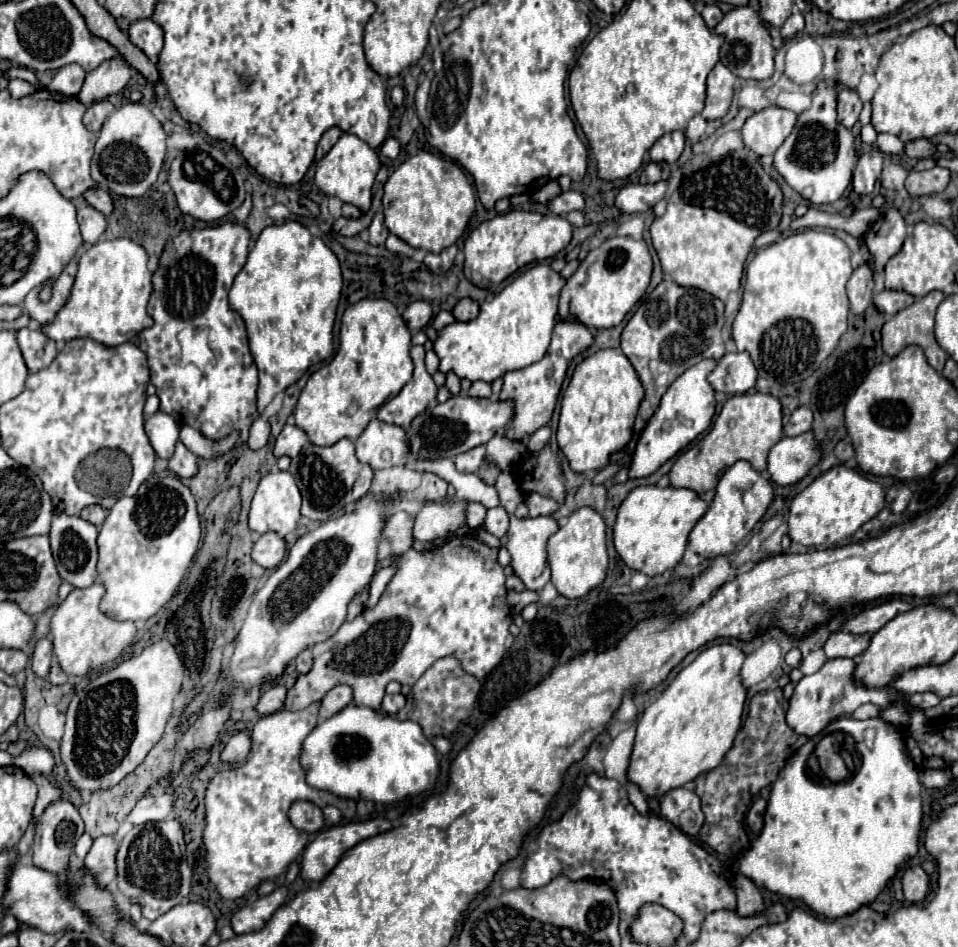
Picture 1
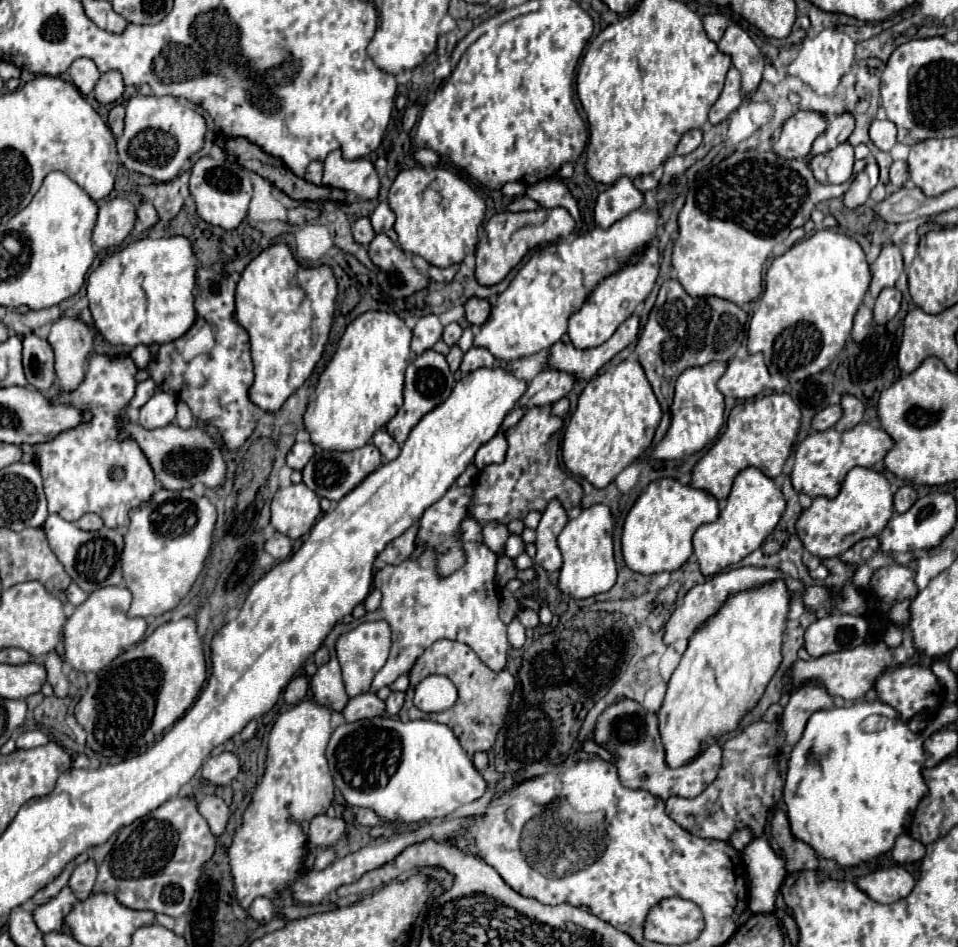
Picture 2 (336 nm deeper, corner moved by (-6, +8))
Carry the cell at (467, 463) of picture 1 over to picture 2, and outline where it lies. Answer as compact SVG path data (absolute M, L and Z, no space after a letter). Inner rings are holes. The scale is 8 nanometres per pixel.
M496 433L494 439L490 439L488 443L484 443L476 457L474 457L474 465L478 469L484 469L486 465L492 465L492 463L502 463L506 457L506 439L502 433Z

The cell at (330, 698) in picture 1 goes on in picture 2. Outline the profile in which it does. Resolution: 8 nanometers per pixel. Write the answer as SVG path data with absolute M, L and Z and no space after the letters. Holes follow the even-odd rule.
M362 693L358 697L352 697L342 711L342 715L348 723L360 721L360 719L370 719L370 717L376 717L382 713L384 713L384 701L378 699L374 693Z

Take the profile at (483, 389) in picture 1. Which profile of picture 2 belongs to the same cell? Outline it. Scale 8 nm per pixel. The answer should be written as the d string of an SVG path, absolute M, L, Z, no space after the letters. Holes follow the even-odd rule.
M470 347L466 353L464 353L464 359L462 359L462 365L460 365L460 371L462 373L470 373L470 371L476 371L480 367L494 367L494 355L484 349L484 347Z

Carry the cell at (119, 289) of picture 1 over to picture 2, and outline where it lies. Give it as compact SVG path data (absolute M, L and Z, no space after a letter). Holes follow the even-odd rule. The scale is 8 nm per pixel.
M146 237L116 251L88 277L86 289L96 329L110 345L128 349L180 339L196 321L196 271L198 259L186 237Z

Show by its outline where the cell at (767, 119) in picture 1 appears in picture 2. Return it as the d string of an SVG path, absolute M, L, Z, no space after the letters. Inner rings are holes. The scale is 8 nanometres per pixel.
M796 111L782 127L774 151L786 159L802 159L810 153L812 143L826 131L826 119L816 111Z

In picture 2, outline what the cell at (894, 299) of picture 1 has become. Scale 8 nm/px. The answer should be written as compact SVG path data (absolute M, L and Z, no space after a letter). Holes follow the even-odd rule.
M884 289L878 299L876 299L876 305L874 305L874 321L878 325L886 325L900 309L900 301L902 301L902 295L898 289Z

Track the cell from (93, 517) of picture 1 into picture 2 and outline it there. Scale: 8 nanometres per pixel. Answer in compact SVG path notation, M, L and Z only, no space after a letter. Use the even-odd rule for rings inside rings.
M88 513L88 515L84 515L82 519L78 519L76 525L78 525L80 529L84 529L84 531L98 531L98 529L102 529L104 523L102 523L102 519L100 519L98 515Z

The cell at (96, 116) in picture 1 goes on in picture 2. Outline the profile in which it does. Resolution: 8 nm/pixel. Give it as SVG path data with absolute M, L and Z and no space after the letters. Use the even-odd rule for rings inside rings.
M116 105L110 115L108 115L108 125L114 133L114 137L118 139L122 135L122 129L124 129L124 105Z

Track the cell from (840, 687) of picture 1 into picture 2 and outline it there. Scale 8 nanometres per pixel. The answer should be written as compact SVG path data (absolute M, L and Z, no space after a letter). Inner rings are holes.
M806 683L806 685L798 687L790 695L790 701L784 707L784 715L782 715L786 745L794 747L798 743L798 739L802 737L802 731L806 727L806 721L812 713L830 709L830 707L832 707L832 697L826 693L826 689L822 685Z

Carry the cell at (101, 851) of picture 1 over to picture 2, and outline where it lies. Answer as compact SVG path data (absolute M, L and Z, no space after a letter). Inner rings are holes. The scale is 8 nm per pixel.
M88 859L86 863L78 865L70 877L70 889L74 891L74 895L78 899L82 897L88 897L92 893L92 887L94 887L94 881L96 881L96 863L94 859Z

